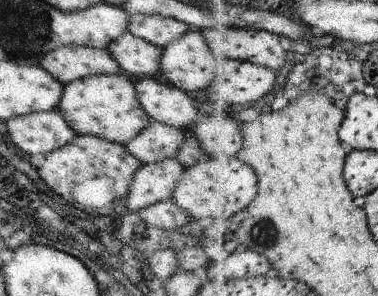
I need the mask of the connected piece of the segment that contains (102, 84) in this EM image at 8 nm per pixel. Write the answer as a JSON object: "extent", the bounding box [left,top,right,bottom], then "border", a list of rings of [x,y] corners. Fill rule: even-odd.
{"extent":[57,75,151,145],"border":[[[89,75],[67,83],[57,111],[77,135],[95,135],[124,145],[151,122],[139,102],[135,83],[122,75]]]}

